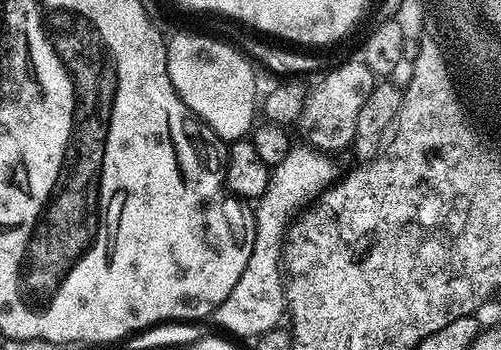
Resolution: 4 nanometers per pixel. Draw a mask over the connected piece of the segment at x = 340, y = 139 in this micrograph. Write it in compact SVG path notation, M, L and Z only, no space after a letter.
M358 58L332 69L327 76L320 77L318 85L307 91L306 101L296 119L299 134L307 140L303 141L311 149L327 154L335 154L334 152L340 151L341 148L349 149L353 142L353 131L356 130L356 118L359 117L360 108L375 85L374 73Z

